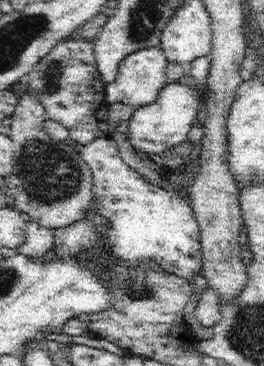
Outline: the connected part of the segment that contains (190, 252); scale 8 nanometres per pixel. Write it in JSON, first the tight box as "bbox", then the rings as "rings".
{"bbox":[81,134,203,281],"rings":[[[103,134],[95,141],[88,143],[81,151],[82,159],[90,166],[93,173],[93,192],[95,193],[96,211],[103,215],[108,224],[99,231],[105,241],[105,247],[127,265],[136,265],[140,261],[152,259],[169,273],[174,273],[184,280],[193,281],[203,269],[202,250],[200,245],[200,228],[194,217],[188,189],[179,192],[168,187],[159,187],[144,179],[136,170],[127,168],[120,158],[120,149],[109,134]]]}

